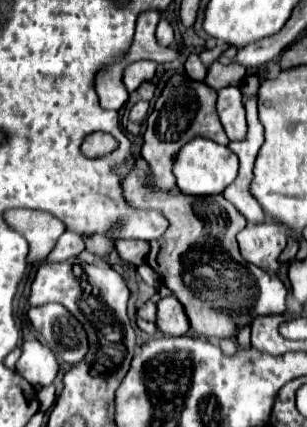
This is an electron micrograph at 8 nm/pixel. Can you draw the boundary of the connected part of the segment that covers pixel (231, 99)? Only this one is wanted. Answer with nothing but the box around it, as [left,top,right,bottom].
[217,87,247,141]

